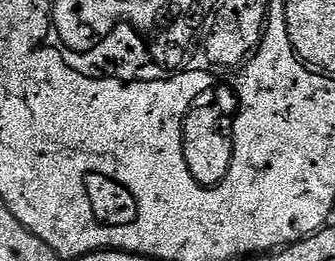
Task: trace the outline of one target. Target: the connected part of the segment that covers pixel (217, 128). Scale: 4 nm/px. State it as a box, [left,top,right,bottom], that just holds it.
[180,91,242,183]

